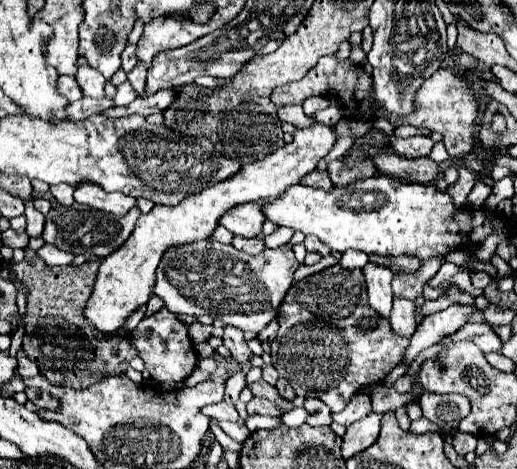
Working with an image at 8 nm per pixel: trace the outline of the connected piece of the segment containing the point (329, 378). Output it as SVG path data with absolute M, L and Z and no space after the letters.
M337 264L289 288L285 302L279 308L279 334L271 342L271 356L279 376L289 380L297 396L315 396L323 400L331 412L341 412L349 404L351 396L361 392L365 384L385 378L389 364L397 364L397 360L401 360L405 344L409 344L409 340L393 336L389 322L383 322L381 316L369 308L363 272L359 268L345 270Z

